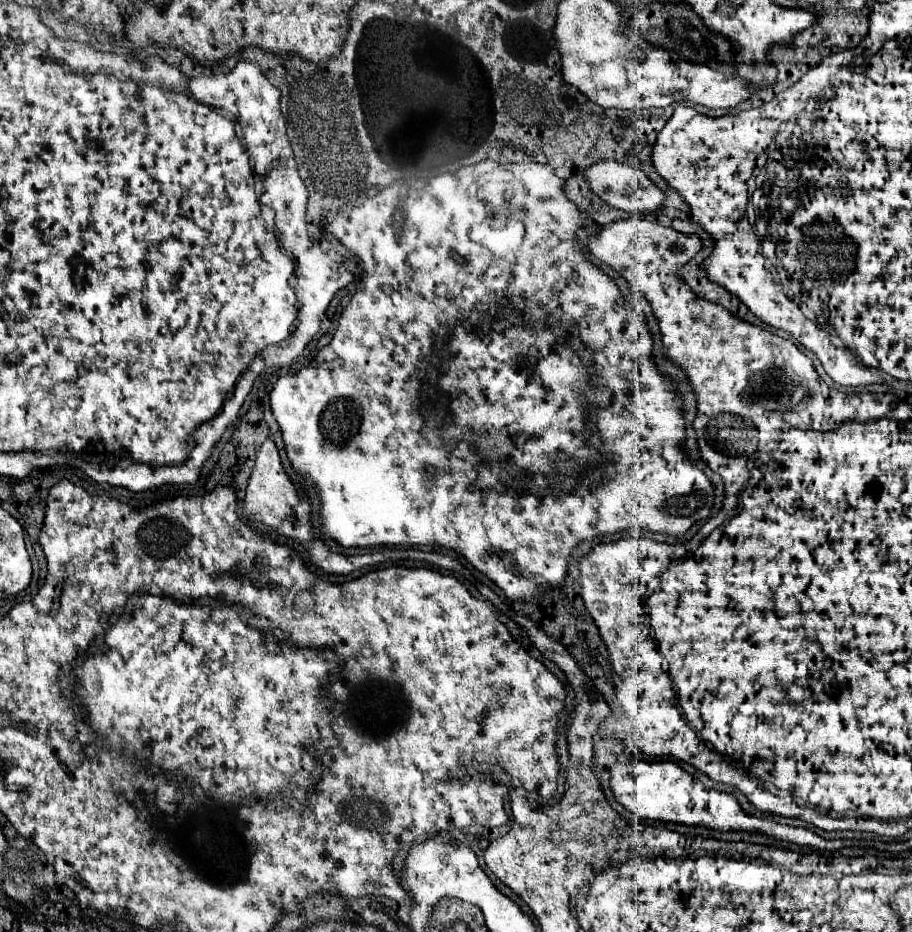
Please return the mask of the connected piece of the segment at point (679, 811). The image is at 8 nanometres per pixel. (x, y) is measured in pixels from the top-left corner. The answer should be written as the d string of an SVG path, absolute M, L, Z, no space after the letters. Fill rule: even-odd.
M616 762L610 768L610 788L618 804L626 810L634 812L638 818L652 818L662 822L682 822L682 824L696 824L708 826L716 830L746 830L746 832L764 832L768 836L804 844L820 850L838 850L838 842L824 840L806 828L784 826L778 822L768 822L764 818L754 818L742 810L734 794L718 792L704 788L698 778L688 776L684 772L684 790L682 790L682 770L670 762ZM670 772L670 774L668 774Z

